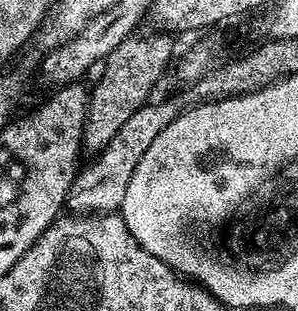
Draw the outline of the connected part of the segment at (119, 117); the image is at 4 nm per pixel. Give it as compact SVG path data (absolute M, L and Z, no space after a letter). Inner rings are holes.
M137 31L131 37L122 39L118 47L109 57L105 57L102 68L99 70L100 78L96 86L91 86L88 95L88 110L84 120L84 135L82 145L89 154L95 155L118 135L118 127L138 111L138 107L149 104L153 100L152 92L160 81L160 76L168 69L172 61L172 41L167 32L143 33Z

